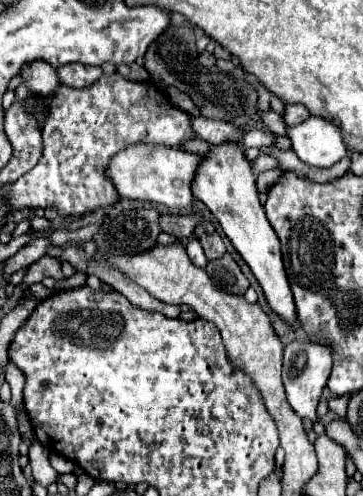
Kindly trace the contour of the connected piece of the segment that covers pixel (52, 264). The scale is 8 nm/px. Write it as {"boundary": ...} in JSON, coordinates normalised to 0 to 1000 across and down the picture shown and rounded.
{"boundary":[[[118,516],[113,524],[102,524],[96,532],[85,532],[74,540],[74,556],[69,556],[69,573],[85,577],[96,569],[113,569],[124,560],[146,560],[146,565],[168,565],[174,548],[168,548],[168,528],[135,516]]]}

